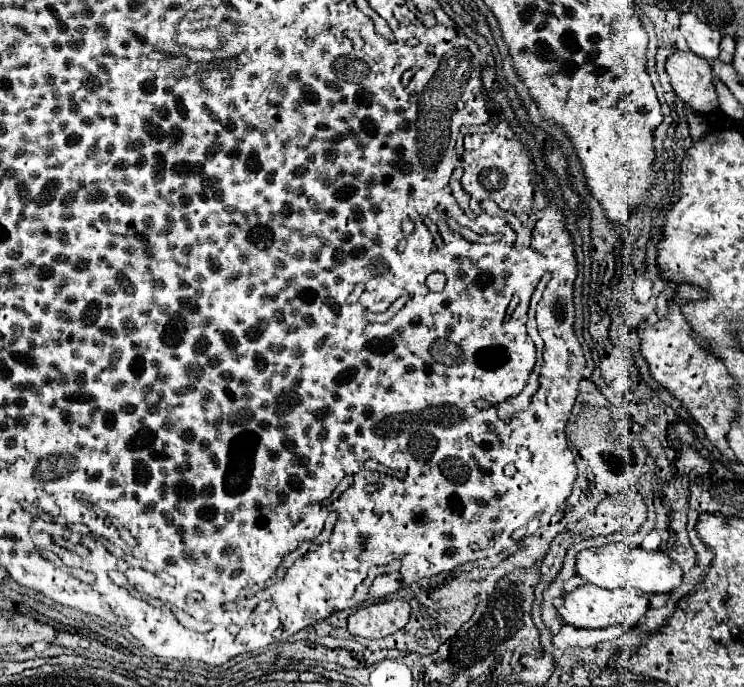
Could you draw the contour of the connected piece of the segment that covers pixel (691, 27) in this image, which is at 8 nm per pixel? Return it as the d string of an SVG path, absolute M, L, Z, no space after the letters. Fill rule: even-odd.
M681 13L679 31L683 33L683 37L687 41L687 47L695 55L707 59L709 63L717 59L721 35L717 31L713 31L711 27L707 27L705 23L701 23L693 13Z

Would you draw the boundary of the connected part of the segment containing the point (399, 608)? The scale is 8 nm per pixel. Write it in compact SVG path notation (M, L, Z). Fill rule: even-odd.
M401 599L375 603L349 615L349 633L353 637L365 639L381 639L393 635L407 625L409 611L409 603Z

